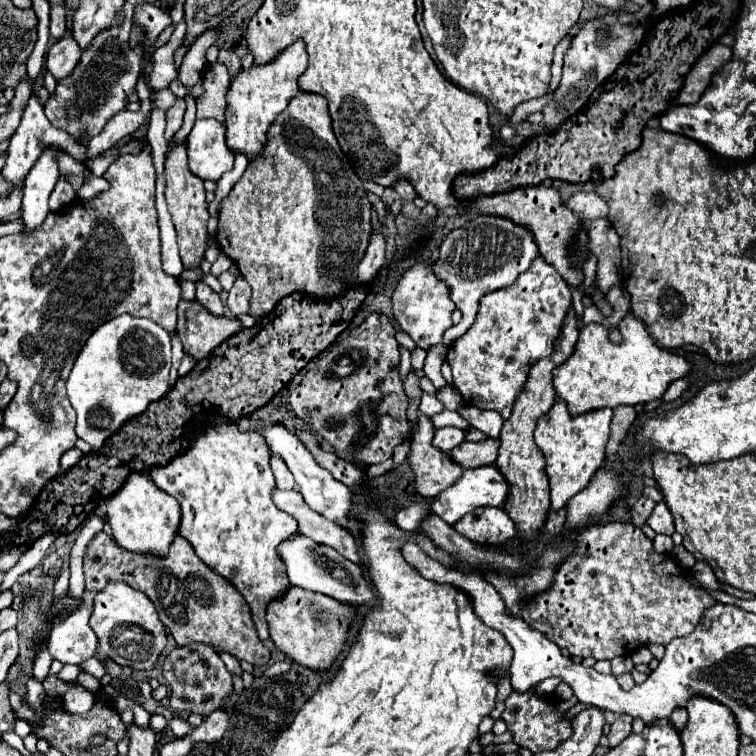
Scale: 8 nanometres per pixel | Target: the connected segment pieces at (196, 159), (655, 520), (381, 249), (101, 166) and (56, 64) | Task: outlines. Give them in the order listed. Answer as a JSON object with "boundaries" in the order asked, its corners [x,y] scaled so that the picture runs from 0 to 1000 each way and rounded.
{"boundaries":[[[[283,156],[259,159],[249,177],[249,220],[267,238],[288,238],[310,222],[310,201],[299,190],[299,167]]],[[[870,664],[865,677],[857,685],[857,696],[862,696],[870,706],[892,706],[894,696],[892,696],[892,683],[886,680],[886,672],[881,669],[881,664]]],[[[492,304],[489,323],[484,328],[484,336],[474,352],[474,373],[495,373],[503,354],[508,352],[508,336],[511,336],[511,315],[505,304]]],[[[142,202],[126,206],[111,216],[122,225],[124,233],[134,234],[153,210],[153,205]]],[[[85,48],[66,61],[61,74],[61,90],[71,98],[74,106],[79,106],[82,101],[90,101],[95,95],[95,90],[106,79],[106,71],[106,58],[95,48]]]]}

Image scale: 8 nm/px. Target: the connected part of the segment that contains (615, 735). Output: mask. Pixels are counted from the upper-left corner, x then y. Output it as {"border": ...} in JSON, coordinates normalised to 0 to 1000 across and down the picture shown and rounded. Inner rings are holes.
{"border":[[[823,944],[807,963],[807,971],[804,971],[804,979],[807,979],[807,987],[815,987],[817,981],[823,981],[833,968],[836,968],[836,955],[839,950],[831,947],[831,944]]]}

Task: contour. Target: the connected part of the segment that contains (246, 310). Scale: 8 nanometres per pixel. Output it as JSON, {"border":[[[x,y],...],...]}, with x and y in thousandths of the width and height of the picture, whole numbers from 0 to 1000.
{"border":[[[315,368],[302,386],[302,407],[307,415],[331,415],[331,394],[333,394],[333,381],[323,368]]]}

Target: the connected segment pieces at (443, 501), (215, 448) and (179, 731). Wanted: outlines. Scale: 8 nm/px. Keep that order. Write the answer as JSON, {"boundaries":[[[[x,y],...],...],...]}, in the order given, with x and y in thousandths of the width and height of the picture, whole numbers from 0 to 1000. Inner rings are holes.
{"boundaries":[[[[656,616],[622,619],[611,627],[606,640],[577,656],[577,661],[571,664],[571,677],[601,696],[603,688],[608,688],[614,680],[624,677],[632,669],[664,669],[672,661],[672,653],[675,653],[675,640]]],[[[278,550],[278,553],[262,553],[249,561],[246,574],[254,577],[251,590],[230,603],[220,616],[204,616],[196,622],[198,632],[222,653],[230,653],[241,672],[241,690],[238,690],[238,706],[251,714],[259,733],[272,743],[280,754],[286,754],[291,762],[304,767],[315,783],[323,788],[323,794],[331,802],[333,820],[341,836],[341,844],[352,849],[354,828],[352,828],[352,799],[368,788],[373,788],[376,778],[381,775],[378,751],[373,749],[373,741],[368,738],[365,722],[378,714],[378,709],[386,709],[394,704],[392,688],[368,675],[360,664],[360,648],[362,627],[357,622],[357,595],[352,593],[352,585],[341,571],[320,571],[315,566],[315,558],[299,556],[296,550]]],[[[230,950],[230,952],[225,952],[222,960],[225,960],[225,966],[230,968],[230,974],[235,974],[235,976],[238,976],[238,974],[249,974],[249,971],[254,971],[254,966],[257,966],[243,950]]]]}

